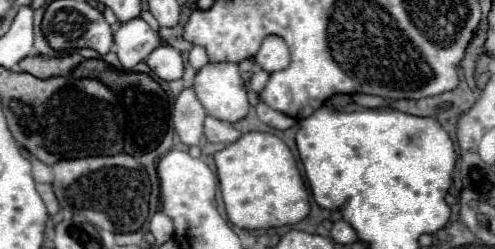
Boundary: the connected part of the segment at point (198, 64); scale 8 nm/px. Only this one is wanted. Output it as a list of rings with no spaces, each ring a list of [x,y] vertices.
[[[195,45],[193,49],[191,49],[191,53],[189,53],[189,65],[195,69],[195,71],[199,71],[203,65],[207,65],[209,63],[209,59],[207,59],[207,53],[205,53],[205,49],[201,47],[201,45]]]

